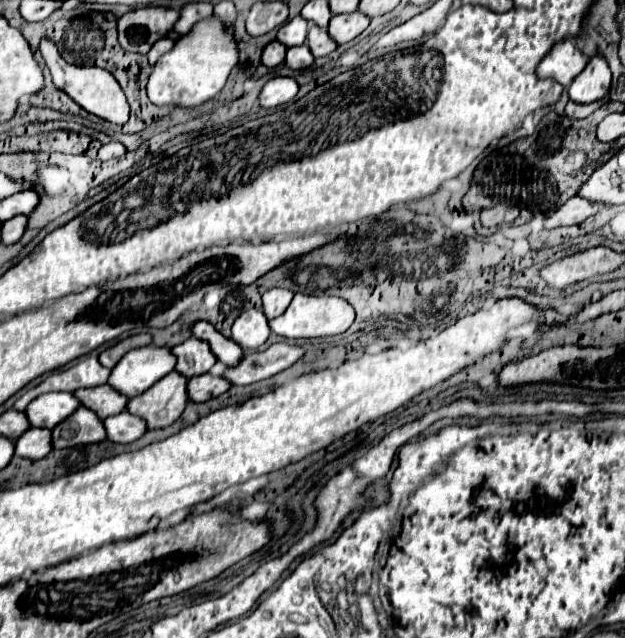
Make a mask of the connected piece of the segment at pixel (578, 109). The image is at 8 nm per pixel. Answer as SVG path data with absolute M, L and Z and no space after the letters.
M605 98L605 100L601 100L599 104L597 102L593 102L593 104L573 104L573 102L567 102L567 106L565 106L565 116L569 116L569 118L587 118L589 114L593 114L601 104L605 104L605 102L609 102L609 98Z

